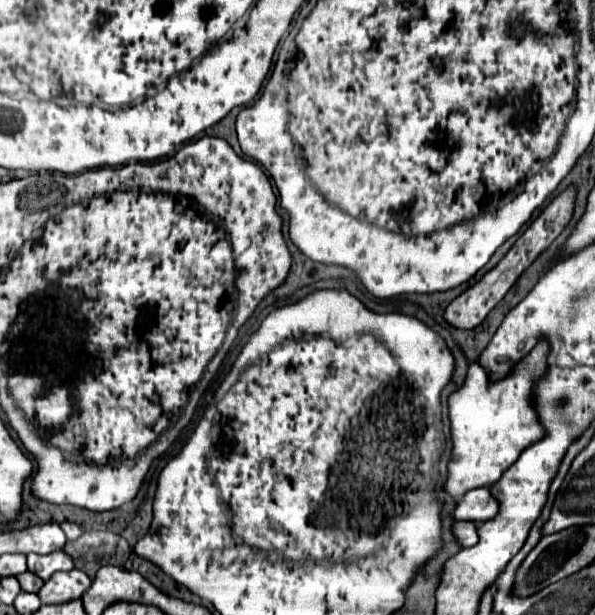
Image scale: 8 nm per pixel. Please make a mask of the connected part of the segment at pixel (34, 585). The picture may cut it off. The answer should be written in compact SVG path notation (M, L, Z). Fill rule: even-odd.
M30 571L20 573L16 579L18 579L18 583L20 583L22 591L26 591L26 593L38 593L38 591L40 591L40 587L44 585L44 581L42 581L40 577L36 577L34 573L30 573Z

